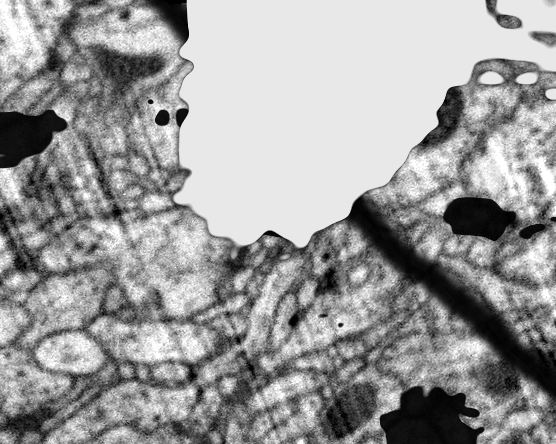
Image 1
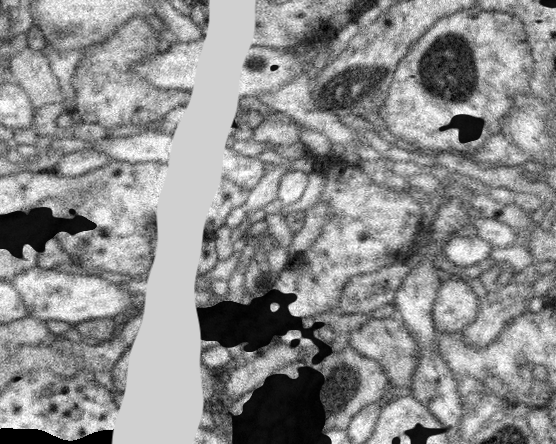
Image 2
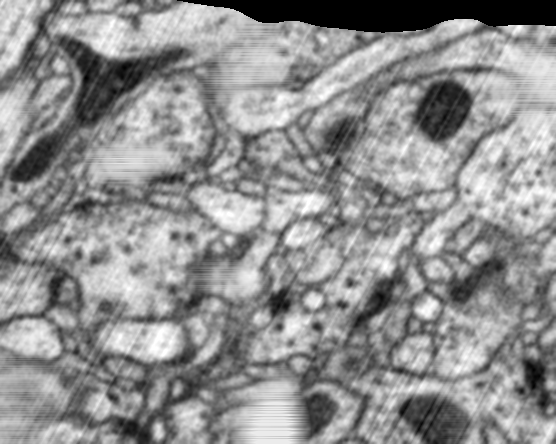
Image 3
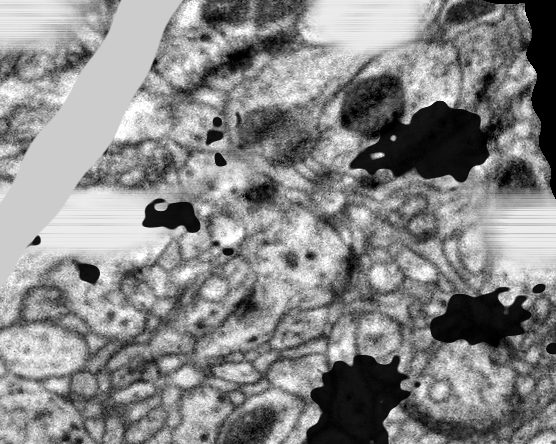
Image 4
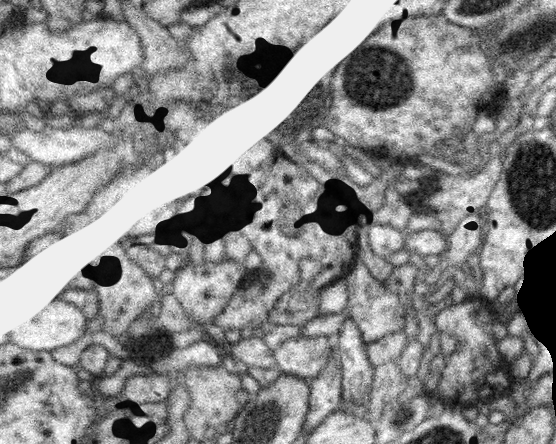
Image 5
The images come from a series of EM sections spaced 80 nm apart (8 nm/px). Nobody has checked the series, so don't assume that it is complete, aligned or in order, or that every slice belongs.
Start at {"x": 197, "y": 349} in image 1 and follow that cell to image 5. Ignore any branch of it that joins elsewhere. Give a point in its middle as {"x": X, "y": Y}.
{"x": 45, "y": 325}

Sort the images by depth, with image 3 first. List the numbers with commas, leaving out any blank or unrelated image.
3, 1, 2, 4, 5

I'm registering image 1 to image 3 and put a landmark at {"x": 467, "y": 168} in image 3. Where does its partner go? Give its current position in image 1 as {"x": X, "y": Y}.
{"x": 464, "y": 161}

